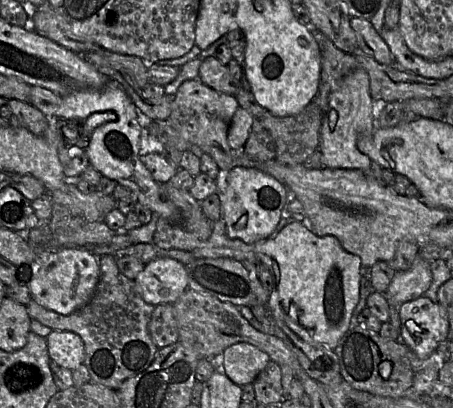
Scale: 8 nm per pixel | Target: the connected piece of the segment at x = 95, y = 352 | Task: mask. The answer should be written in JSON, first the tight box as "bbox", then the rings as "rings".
{"bbox":[27,255,158,390],"rings":[[[113,255],[99,258],[100,279],[90,302],[69,315],[44,308],[34,299],[27,305],[31,319],[55,331],[78,334],[85,345],[85,361],[91,382],[117,390],[124,381],[143,373],[153,362],[158,347],[149,332],[155,306],[146,303],[137,291],[135,281],[123,275]]]}

